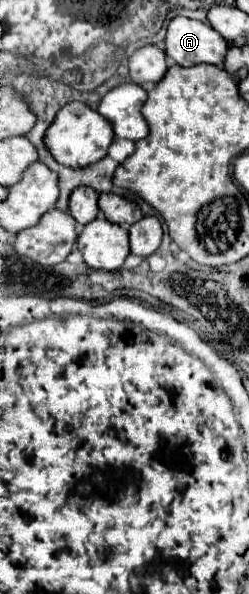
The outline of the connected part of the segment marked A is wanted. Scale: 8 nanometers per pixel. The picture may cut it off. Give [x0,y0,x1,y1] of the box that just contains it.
[163,17,227,67]

